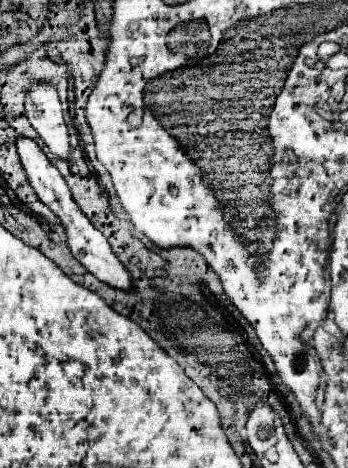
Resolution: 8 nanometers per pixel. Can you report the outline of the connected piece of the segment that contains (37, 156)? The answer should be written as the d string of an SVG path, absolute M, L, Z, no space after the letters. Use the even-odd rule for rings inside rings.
M18 138L16 140L16 148L18 148L18 154L20 154L20 162L28 174L28 180L30 180L30 186L34 188L36 196L40 198L42 204L46 204L62 222L64 226L64 232L66 232L66 238L68 238L68 246L74 254L74 258L88 270L92 272L98 280L114 286L114 288L122 288L122 290L128 290L132 286L132 280L130 280L130 274L128 270L120 264L120 260L116 258L116 254L112 252L108 240L102 236L100 230L96 230L92 226L92 222L86 218L86 214L78 208L78 204L74 202L72 194L70 194L70 188L68 184L64 182L62 174L56 170L56 166L46 158L46 154L40 150L40 146L32 140L32 138Z

